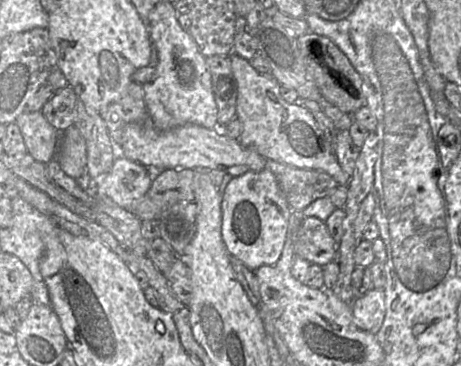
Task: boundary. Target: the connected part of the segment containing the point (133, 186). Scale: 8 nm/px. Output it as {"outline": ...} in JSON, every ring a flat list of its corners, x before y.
{"outline":[[116,157,111,170,93,180,94,193,129,209,149,190,153,176,143,165,125,157]]}

